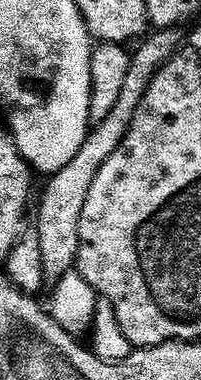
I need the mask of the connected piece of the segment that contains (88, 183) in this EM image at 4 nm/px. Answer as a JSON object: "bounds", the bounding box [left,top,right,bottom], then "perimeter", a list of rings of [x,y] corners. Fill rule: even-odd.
{"bounds":[33,27,181,280],"perimeter":[[[160,27],[152,30],[138,44],[140,47],[131,51],[129,70],[125,72],[125,82],[121,84],[117,102],[110,107],[105,117],[101,117],[101,121],[94,123],[88,130],[85,141],[81,141],[81,149],[73,153],[73,158],[66,165],[61,165],[61,169],[52,171],[46,176],[47,184],[44,185],[43,192],[40,195],[38,192],[37,195],[39,212],[35,215],[35,231],[33,231],[33,238],[40,246],[44,280],[57,280],[75,267],[81,209],[85,206],[85,197],[93,185],[93,177],[97,177],[97,169],[105,165],[105,157],[109,157],[109,153],[113,153],[117,145],[121,145],[121,137],[125,137],[129,129],[129,121],[133,121],[133,113],[137,113],[137,105],[141,105],[141,97],[145,97],[145,89],[149,81],[157,73],[159,66],[166,59],[170,59],[179,48],[181,42],[179,33],[174,27]]]}

